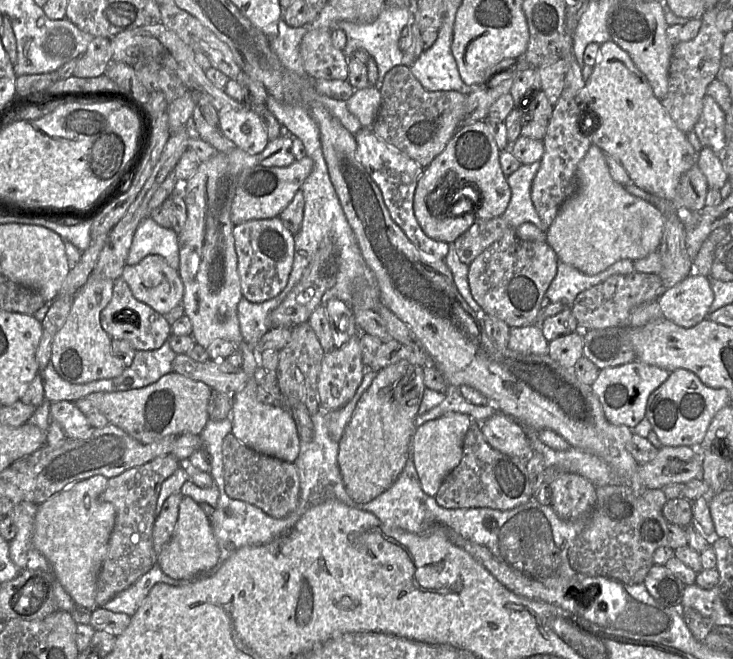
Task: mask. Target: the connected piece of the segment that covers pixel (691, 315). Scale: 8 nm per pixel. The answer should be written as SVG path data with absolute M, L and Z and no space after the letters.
M691 273L658 299L664 318L691 328L708 318L714 300L710 278Z

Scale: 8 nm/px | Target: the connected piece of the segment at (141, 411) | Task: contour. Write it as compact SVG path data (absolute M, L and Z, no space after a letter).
M170 372L145 387L128 391L96 392L84 397L108 420L143 444L150 444L164 437L183 434L200 435L209 421L208 403L212 388L201 381L192 380L180 373Z

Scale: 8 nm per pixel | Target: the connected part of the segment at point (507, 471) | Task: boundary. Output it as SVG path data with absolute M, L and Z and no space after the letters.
M472 421L464 438L461 462L447 475L434 498L441 507L447 509L488 507L505 511L518 507L534 498L525 461L493 449L482 434L480 424Z

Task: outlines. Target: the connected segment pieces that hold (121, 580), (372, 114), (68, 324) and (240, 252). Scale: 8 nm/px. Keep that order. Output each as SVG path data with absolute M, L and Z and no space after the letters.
M169 453L108 479L107 488L98 499L113 504L116 518L108 551L97 578L95 604L89 610L102 608L100 606L129 588L157 563L158 554L154 551L152 542L157 500L162 483L179 467L181 462Z
M377 87L354 90L346 101L348 110L360 122L362 128L371 128L379 111L381 95Z
M89 277L74 296L65 323L52 341L51 364L62 379L72 384L85 384L96 380L120 376L126 368L112 351L112 338L101 326L101 311L111 301L114 280L105 277Z
M279 217L254 219L238 224L233 229L235 249L238 258L238 273L243 296L251 302L261 303L277 296L287 285L292 270L295 252L295 235L282 223Z

